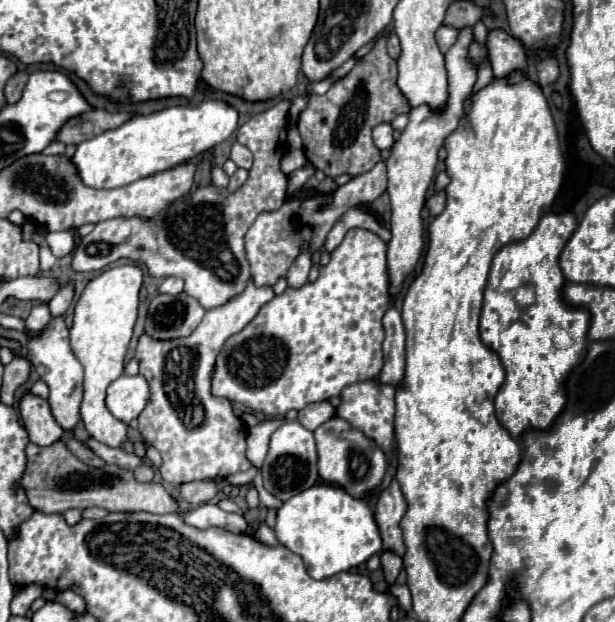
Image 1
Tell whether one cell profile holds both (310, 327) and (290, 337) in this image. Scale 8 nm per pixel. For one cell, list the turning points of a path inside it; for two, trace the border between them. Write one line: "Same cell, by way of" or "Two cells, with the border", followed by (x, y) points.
Same cell, by way of (302, 337)

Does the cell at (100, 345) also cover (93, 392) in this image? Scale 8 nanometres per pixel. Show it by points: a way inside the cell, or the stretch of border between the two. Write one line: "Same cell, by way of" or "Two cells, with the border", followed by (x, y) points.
Same cell, by way of (90, 378)

